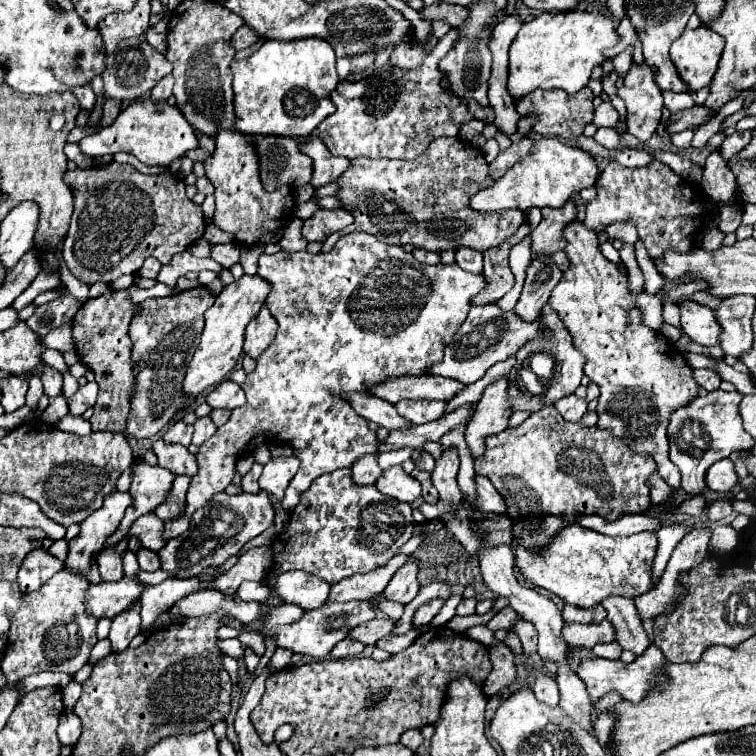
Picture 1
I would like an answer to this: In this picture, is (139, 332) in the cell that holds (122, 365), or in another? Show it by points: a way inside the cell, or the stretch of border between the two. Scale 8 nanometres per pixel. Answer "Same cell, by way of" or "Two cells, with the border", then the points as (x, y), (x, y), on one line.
Two cells, with the border (126, 435), (127, 420), (135, 385), (133, 372), (135, 363), (132, 359), (133, 343), (129, 336), (129, 328), (132, 319), (140, 312), (141, 303)

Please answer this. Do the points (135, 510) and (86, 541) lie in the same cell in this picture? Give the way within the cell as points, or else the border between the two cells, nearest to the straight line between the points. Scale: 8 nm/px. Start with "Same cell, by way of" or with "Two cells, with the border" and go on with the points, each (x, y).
Two cells, with the border (103, 549), (108, 537), (118, 530), (126, 509), (133, 503), (132, 494), (129, 491)

